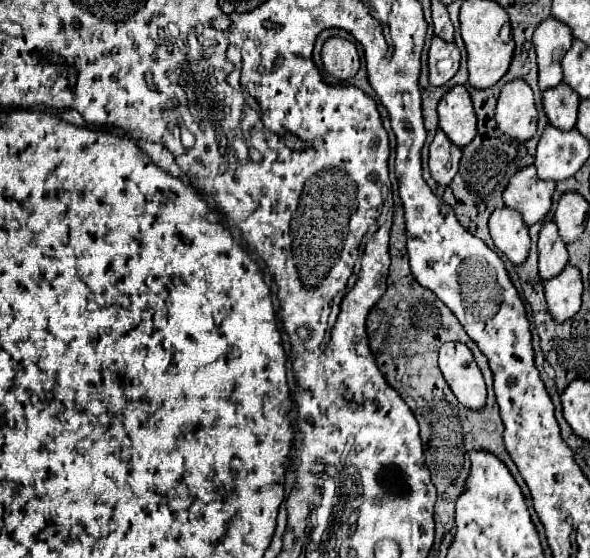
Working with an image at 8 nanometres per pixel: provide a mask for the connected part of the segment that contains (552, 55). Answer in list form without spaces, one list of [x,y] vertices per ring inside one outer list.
[[[553,17],[543,21],[539,29],[535,29],[535,49],[537,49],[537,67],[539,67],[539,89],[553,89],[563,81],[561,59],[571,47],[571,33],[565,25],[559,25]]]

